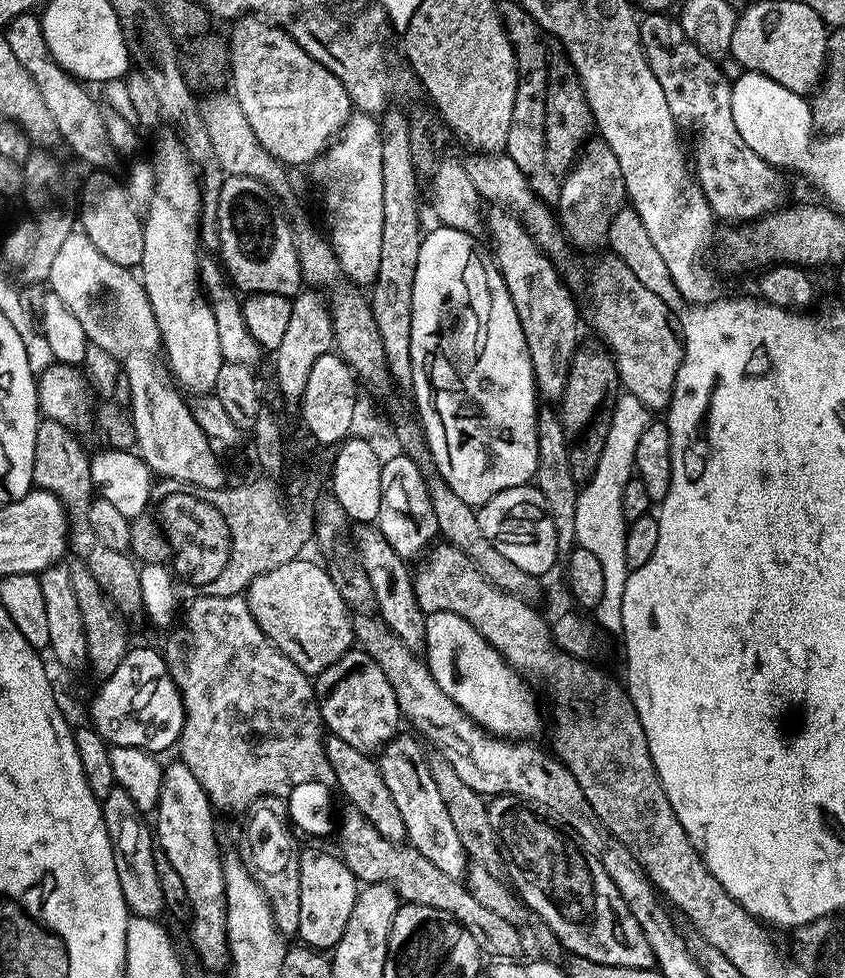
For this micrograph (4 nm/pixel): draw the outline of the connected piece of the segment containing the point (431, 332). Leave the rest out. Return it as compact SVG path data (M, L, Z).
M436 226L433 232L425 231L421 242L421 252L418 254L417 274L413 286L413 321L410 322L410 360L413 362L413 386L411 399L416 399L415 415L423 429L424 440L428 446L431 463L435 471L462 498L462 502L473 506L485 504L494 494L507 488L522 486L535 477L538 466L538 391L536 378L532 373L530 350L526 346L526 334L522 334L522 322L518 322L518 310L514 310L514 302L506 290L506 282L502 278L499 267L491 259L488 260L476 249L477 237L471 232L454 230Z

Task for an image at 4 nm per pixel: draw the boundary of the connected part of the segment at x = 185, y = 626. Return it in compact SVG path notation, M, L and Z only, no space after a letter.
M243 595L238 596L197 596L194 599L189 601L190 606L187 608L185 614L181 615L181 618L177 621L177 624L171 629L172 634L169 636L166 642L166 648L162 650L162 655L164 660L167 662L167 670L171 674L171 678L175 685L179 688L180 697L183 700L183 710L184 710L184 722L183 722L183 730L180 735L180 739L177 740L176 750L179 750L180 756L179 759L181 763L188 766L190 772L194 774L194 778L198 779L200 785L202 785L203 789L206 790L208 801L217 811L224 812L241 812L245 813L247 809L251 807L251 804L259 800L263 796L276 796L280 799L287 799L287 796L294 790L295 786L299 786L305 782L322 782L322 784L326 784L328 786L335 787L336 785L336 775L334 774L334 768L330 766L329 759L326 757L326 752L324 751L324 727L323 720L320 716L320 706L316 700L316 692L315 685L312 683L311 677L305 675L297 666L293 664L286 656L284 656L277 648L272 645L269 638L262 632L260 626L258 626L256 620L254 620L254 616L252 616L249 607L247 606L247 602Z

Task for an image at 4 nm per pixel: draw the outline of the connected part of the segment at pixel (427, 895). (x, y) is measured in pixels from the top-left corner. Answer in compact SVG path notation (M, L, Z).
M354 806L345 807L344 817L339 817L338 834L340 832L340 849L338 855L344 865L355 874L357 881L365 885L389 884L397 896L405 904L418 906L434 906L434 910L442 910L450 914L466 930L474 942L478 942L481 953L490 958L516 958L520 955L520 931L517 925L506 922L506 918L498 918L498 914L482 906L474 898L463 879L455 880L448 874L438 870L434 862L422 858L418 850L401 843L382 838L364 815Z

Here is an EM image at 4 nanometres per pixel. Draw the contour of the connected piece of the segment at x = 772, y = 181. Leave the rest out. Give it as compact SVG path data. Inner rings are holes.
M649 11L648 17L640 20L640 45L644 48L644 56L648 60L648 65L654 70L654 74L658 78L658 86L662 86L662 94L666 94L666 102L670 106L673 116L681 125L689 124L692 132L696 135L696 164L694 160L694 176L698 181L700 189L704 192L704 197L708 200L708 205L712 208L713 217L724 220L752 220L773 211L785 207L784 192L780 187L783 186L784 180L779 171L772 165L766 163L758 154L754 154L754 150L750 150L750 146L746 146L746 142L742 142L742 134L738 134L738 126L734 126L734 114L732 113L732 80L722 69L719 68L717 61L713 57L708 56L698 45L688 40L686 33L680 25L679 19L675 15L670 15L667 11Z

